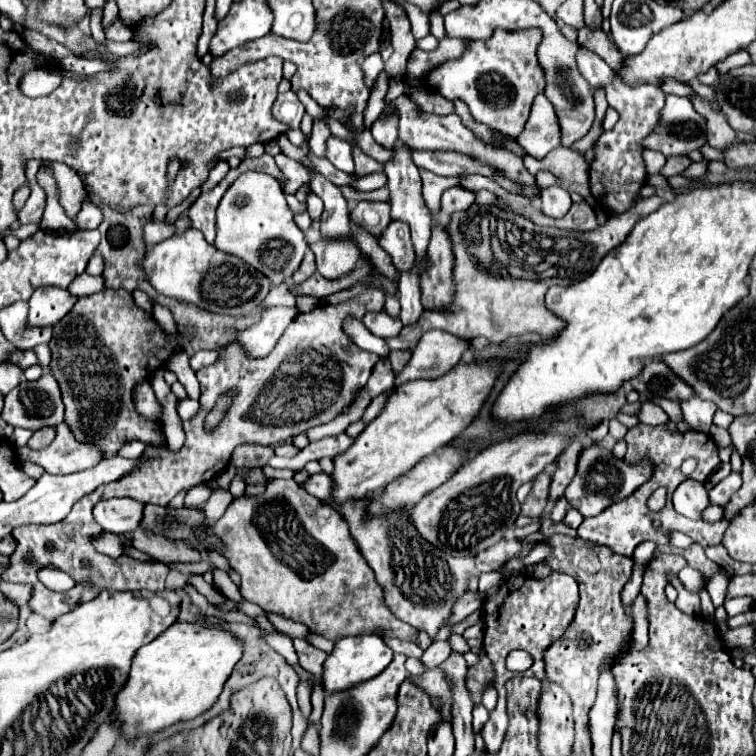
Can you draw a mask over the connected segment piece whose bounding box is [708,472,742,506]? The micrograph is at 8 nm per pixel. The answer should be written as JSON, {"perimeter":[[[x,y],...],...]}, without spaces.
{"perimeter":[[[732,472],[728,478],[724,478],[722,482],[718,482],[710,492],[708,492],[708,498],[712,500],[712,504],[718,504],[718,506],[726,506],[730,496],[742,486],[742,476],[738,472]]]}

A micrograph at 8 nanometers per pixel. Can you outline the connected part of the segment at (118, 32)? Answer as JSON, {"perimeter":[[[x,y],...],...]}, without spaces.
{"perimeter":[[[116,18],[110,26],[106,26],[104,34],[108,40],[130,40],[132,38],[132,30],[128,26],[124,26],[120,22],[120,18]]]}

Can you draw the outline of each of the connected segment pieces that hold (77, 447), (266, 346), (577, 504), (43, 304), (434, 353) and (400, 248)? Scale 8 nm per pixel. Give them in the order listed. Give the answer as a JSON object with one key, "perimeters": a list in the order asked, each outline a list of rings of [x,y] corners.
{"perimeters":[[[[66,424],[56,426],[56,438],[44,450],[31,450],[28,447],[16,449],[20,461],[30,461],[42,466],[50,474],[70,474],[96,466],[102,454],[96,446],[82,444],[74,438]]],[[[276,306],[266,312],[262,312],[262,320],[258,324],[252,324],[244,332],[240,332],[233,342],[238,342],[246,348],[246,352],[252,352],[254,358],[262,358],[270,354],[270,350],[276,346],[278,338],[286,330],[286,326],[298,316],[298,308],[292,306]]],[[[592,444],[580,454],[578,472],[576,472],[574,480],[568,484],[564,496],[570,502],[570,506],[574,506],[582,516],[596,516],[610,504],[620,502],[626,496],[630,496],[650,476],[652,476],[652,466],[648,464],[648,460],[642,460],[636,466],[628,466],[624,460],[614,458],[608,448],[604,448],[600,444]]],[[[58,286],[36,288],[30,298],[28,320],[32,326],[52,326],[72,310],[76,300],[78,296],[70,294],[70,290],[66,288]]],[[[440,330],[426,332],[414,348],[408,366],[396,376],[396,386],[412,378],[438,378],[446,374],[460,362],[468,348],[470,344],[464,344],[460,336],[448,336]]],[[[392,220],[390,226],[386,228],[386,232],[380,236],[378,244],[392,256],[394,266],[400,272],[412,268],[416,256],[414,256],[414,248],[412,248],[412,242],[410,242],[408,224]]]]}

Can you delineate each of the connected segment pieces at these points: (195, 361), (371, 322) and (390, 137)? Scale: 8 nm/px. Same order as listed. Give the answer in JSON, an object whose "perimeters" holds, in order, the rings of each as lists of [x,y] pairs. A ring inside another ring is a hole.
{"perimeters":[[[[200,350],[190,358],[190,366],[192,366],[192,370],[198,370],[202,366],[212,364],[216,360],[216,356],[218,356],[218,350]]],[[[384,310],[380,312],[368,312],[368,316],[362,318],[362,322],[366,324],[366,328],[370,328],[372,334],[380,336],[380,338],[390,338],[390,336],[398,336],[402,330],[402,322],[390,314],[386,314]]],[[[388,104],[388,106],[390,106],[390,110],[384,112],[384,114],[372,124],[370,132],[372,132],[372,136],[374,136],[374,140],[376,140],[378,144],[382,144],[384,148],[394,148],[394,144],[396,144],[396,140],[398,140],[398,128],[396,128],[398,116],[396,116],[396,110],[392,108],[392,104]]]]}

